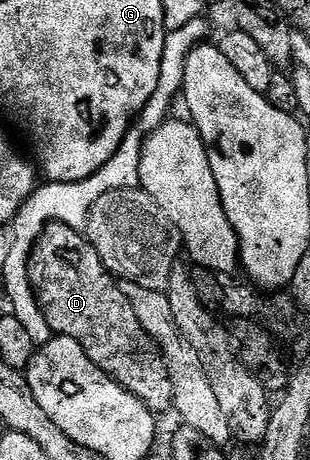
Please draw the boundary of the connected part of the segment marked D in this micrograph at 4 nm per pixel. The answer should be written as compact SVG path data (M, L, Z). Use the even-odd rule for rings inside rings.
M61 222L48 223L36 239L32 254L28 257L28 279L53 335L78 340L78 344L82 344L86 356L90 356L93 364L102 368L102 372L109 374L122 388L138 396L138 400L142 400L148 410L161 412L160 410L167 411L171 407L170 376L166 372L166 364L162 360L158 344L154 344L154 340L146 336L146 328L138 324L138 316L134 316L130 300L126 300L120 290L120 282L104 267L98 252L88 243L87 237L81 231Z

